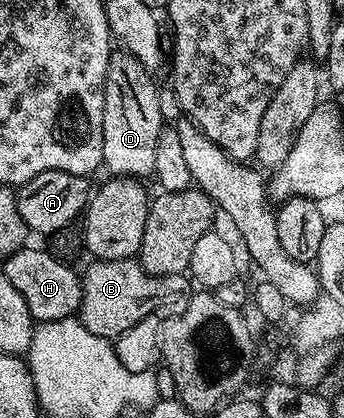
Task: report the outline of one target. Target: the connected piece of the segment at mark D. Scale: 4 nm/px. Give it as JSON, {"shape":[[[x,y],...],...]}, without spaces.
{"shape":[[[122,50],[112,51],[109,70],[103,83],[103,162],[102,167],[108,168],[112,177],[130,176],[132,178],[147,178],[154,173],[158,134],[164,128],[165,121],[158,110],[157,84],[150,80],[148,69]]]}

